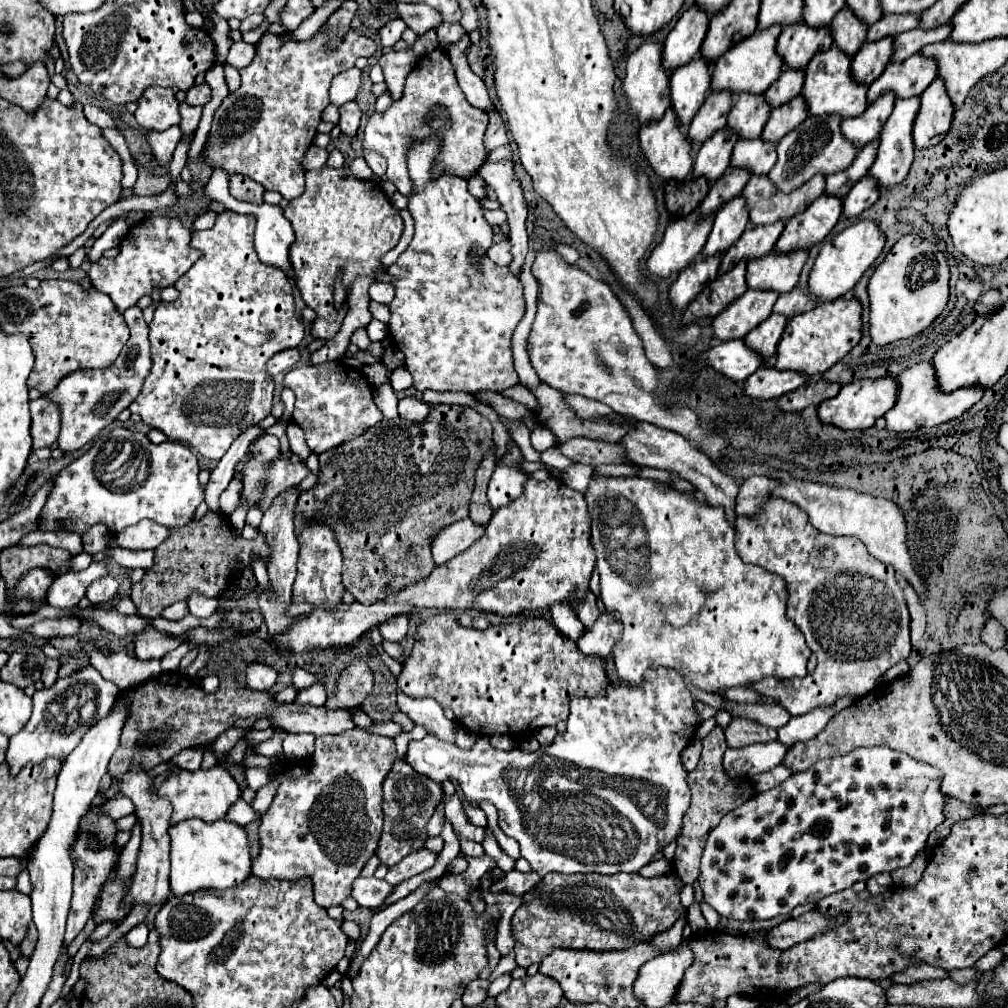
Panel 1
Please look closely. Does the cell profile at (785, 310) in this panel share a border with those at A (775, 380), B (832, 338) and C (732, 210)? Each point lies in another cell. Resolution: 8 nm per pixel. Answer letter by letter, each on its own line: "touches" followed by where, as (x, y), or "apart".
A: apart
B: touches (798, 314)
C: apart

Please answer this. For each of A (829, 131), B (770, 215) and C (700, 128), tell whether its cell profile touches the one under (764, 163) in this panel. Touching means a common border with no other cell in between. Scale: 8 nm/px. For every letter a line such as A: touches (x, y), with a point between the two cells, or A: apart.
A: touches (775, 160)
B: touches (758, 176)
C: apart

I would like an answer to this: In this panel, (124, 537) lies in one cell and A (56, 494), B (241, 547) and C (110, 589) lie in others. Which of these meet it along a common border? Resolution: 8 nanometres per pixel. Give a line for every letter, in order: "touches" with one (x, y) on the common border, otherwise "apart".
A: touches (139, 521)
B: touches (163, 541)
C: apart

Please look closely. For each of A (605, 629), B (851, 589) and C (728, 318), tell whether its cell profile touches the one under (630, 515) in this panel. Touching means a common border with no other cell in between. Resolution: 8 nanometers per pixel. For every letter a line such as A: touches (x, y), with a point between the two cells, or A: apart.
A: touches (622, 625)
B: touches (784, 581)
C: apart

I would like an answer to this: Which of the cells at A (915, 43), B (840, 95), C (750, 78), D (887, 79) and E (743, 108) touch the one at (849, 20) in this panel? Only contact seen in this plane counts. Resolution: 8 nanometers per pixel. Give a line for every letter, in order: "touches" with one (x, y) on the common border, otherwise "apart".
A: apart
B: touches (841, 52)
C: apart
D: apart
E: apart

